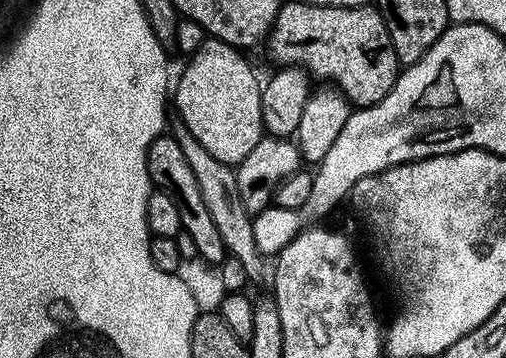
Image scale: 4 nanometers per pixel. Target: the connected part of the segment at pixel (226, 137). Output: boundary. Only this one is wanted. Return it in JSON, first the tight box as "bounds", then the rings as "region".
{"bounds":[173,37,265,167],"region":[[[206,37],[197,52],[188,57],[177,86],[173,88],[173,108],[179,115],[178,119],[189,128],[203,148],[208,149],[217,160],[229,167],[239,165],[241,160],[249,156],[264,137],[265,131],[261,120],[260,92],[262,83],[258,79],[252,66],[247,62],[244,54],[238,47],[225,44],[216,38]]]}

